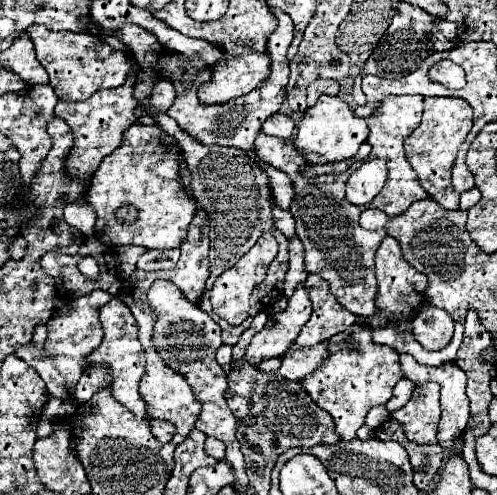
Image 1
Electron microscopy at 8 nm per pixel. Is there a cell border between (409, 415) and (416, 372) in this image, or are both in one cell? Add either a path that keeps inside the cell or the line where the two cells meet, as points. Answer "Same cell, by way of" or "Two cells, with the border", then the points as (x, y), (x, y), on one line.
Two cells, with the border (415, 385), (422, 385), (426, 382), (437, 382), (441, 386), (441, 416), (438, 422), (437, 443)

